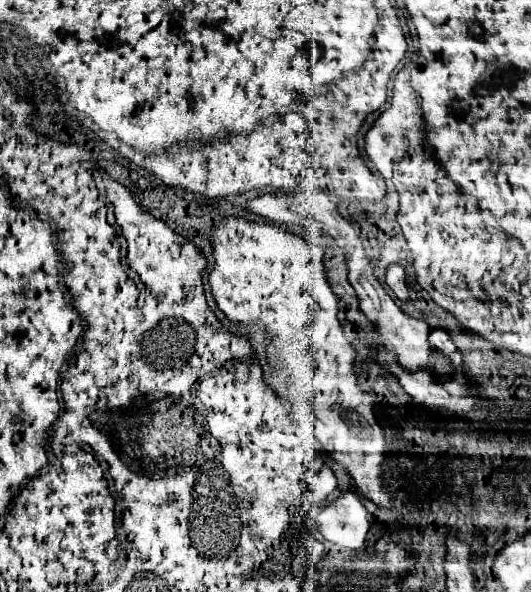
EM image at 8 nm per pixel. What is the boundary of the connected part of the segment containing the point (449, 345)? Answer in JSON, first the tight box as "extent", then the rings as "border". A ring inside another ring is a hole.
{"extent":[429,328,461,370],"border":[[[440,328],[433,329],[429,334],[429,344],[431,344],[431,348],[445,354],[449,358],[449,364],[455,370],[461,366],[461,354],[457,352],[455,344],[451,342],[451,336],[445,330]]]}

